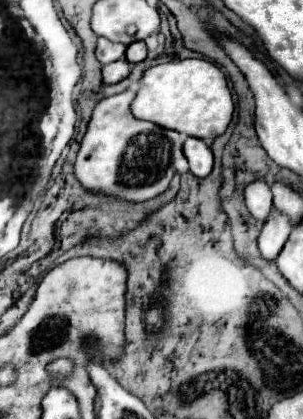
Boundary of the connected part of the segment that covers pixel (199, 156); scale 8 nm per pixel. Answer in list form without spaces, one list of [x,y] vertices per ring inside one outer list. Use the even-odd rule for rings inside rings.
[[[187,137],[187,141],[183,143],[183,153],[191,165],[191,173],[195,177],[207,177],[213,169],[213,153],[207,147],[205,141],[195,139],[195,137]]]

